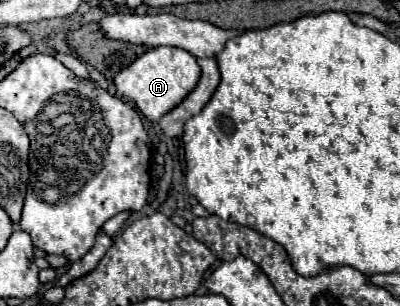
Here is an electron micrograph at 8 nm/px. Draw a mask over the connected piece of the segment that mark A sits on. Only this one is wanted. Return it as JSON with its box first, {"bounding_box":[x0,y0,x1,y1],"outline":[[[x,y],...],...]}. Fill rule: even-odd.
{"bounding_box":[115,47,201,123],"outline":[[[155,47],[143,53],[135,63],[131,63],[127,69],[123,69],[115,77],[117,93],[133,101],[135,107],[153,123],[159,123],[159,119],[169,113],[173,107],[177,107],[197,85],[201,77],[201,67],[197,65],[197,59],[179,47]]]}

